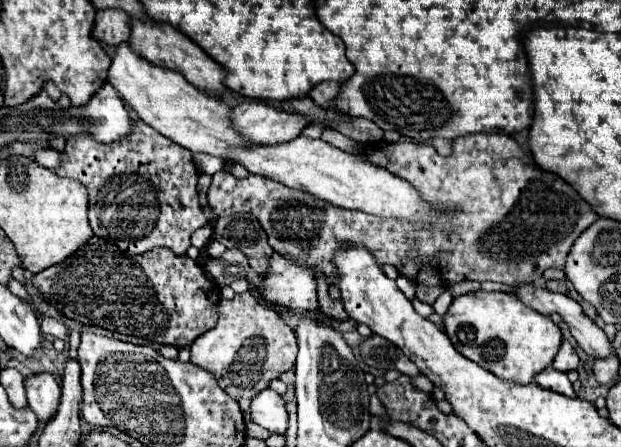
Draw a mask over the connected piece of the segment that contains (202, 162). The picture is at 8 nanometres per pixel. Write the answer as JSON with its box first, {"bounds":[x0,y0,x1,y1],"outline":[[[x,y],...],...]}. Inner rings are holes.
{"bounds":[193,155,227,175],"outline":[[[193,155],[193,161],[203,173],[209,173],[209,175],[215,175],[217,171],[221,171],[221,167],[227,165],[227,161],[211,155]]]}

